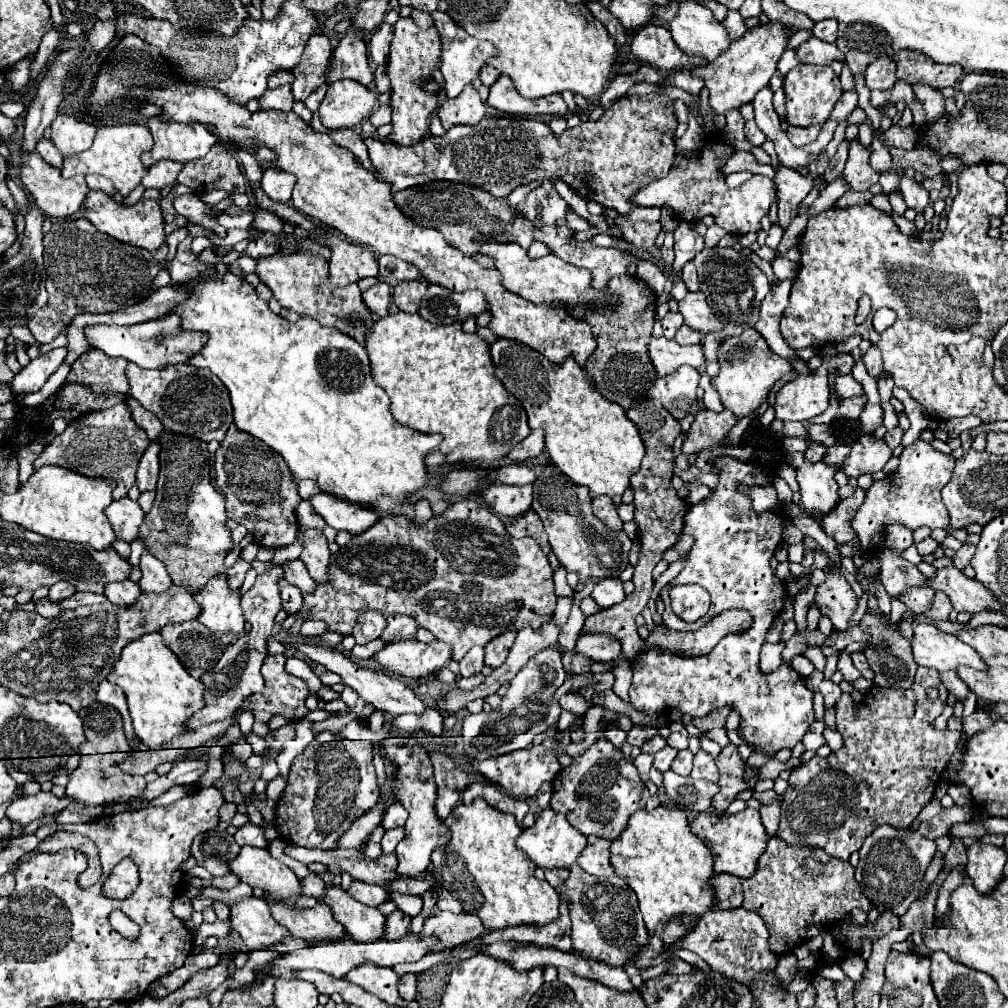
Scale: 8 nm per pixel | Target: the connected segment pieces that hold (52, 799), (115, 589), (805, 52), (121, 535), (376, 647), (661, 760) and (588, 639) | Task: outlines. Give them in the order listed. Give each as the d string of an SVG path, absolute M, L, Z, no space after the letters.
M40 791L38 795L24 795L8 807L8 819L18 821L22 827L26 827L30 821L38 821L46 815L60 813L70 803L72 803L70 797L58 799L54 793L44 791Z
M130 579L104 585L104 597L106 597L110 603L118 605L118 607L128 607L128 605L132 605L132 603L138 599L140 593L142 593L140 587L138 587L136 583L132 583Z
M812 37L810 41L802 43L798 49L798 59L802 63L830 63L832 59L838 59L838 61L844 61L844 53L836 47L836 45L830 45L830 43L824 43L816 37Z
M128 497L120 499L120 501L112 501L106 509L104 509L108 521L112 523L116 537L122 541L134 541L138 537L138 529L140 523L144 519L144 511L140 509L140 505Z
M376 639L376 641L368 643L368 645L356 645L356 647L352 649L352 657L354 657L354 659L370 659L370 657L374 657L380 649L384 649L386 645L388 645L388 641L382 641L382 639Z
M666 745L662 751L658 751L658 753L654 755L654 767L656 767L658 771L662 771L662 773L668 771L668 769L670 769L670 763L672 763L674 757L676 757L676 753L678 753L676 749L672 749L672 747Z
M592 633L592 635L582 635L576 643L576 651L586 653L588 657L608 663L614 661L622 653L622 645L616 637L606 635L606 633Z

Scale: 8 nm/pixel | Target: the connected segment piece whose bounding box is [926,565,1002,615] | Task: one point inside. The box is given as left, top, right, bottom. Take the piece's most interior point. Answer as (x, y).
(966, 594)

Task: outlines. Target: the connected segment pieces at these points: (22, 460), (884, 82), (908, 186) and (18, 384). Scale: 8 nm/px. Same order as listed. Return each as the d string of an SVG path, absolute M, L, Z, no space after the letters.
M34 441L28 447L18 451L16 457L18 457L18 463L20 463L20 483L24 483L24 479L28 479L34 473L34 461L42 451L44 451L44 445L38 443L38 441Z
M880 55L866 67L866 85L888 89L896 83L896 63L892 55Z
M902 175L902 179L900 179L900 191L902 191L904 199L906 199L906 205L916 209L918 213L922 213L926 209L926 205L930 203L928 191L924 187L920 187L914 179L906 177L906 175Z
M66 347L62 349L52 349L44 355L40 355L38 359L30 361L28 367L24 367L12 381L14 385L14 395L22 395L22 393L36 393L42 389L42 385L48 381L48 377L62 365L62 361L66 359Z

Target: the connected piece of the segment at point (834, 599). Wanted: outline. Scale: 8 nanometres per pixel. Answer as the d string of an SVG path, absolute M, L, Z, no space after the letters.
M824 569L824 573L826 573L826 581L816 587L814 605L820 609L822 615L826 615L832 621L834 627L846 629L850 617L856 611L858 599L850 583L842 575L828 569Z

